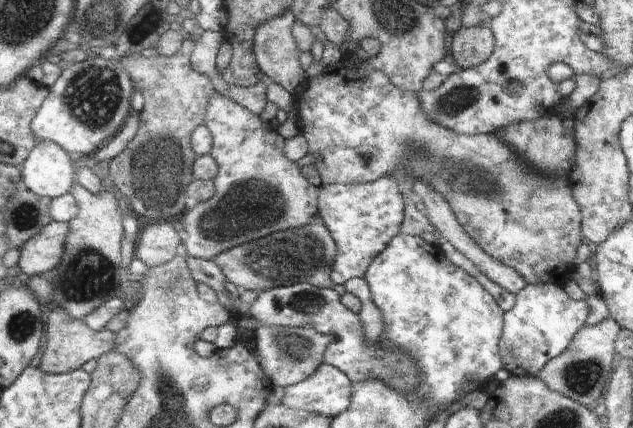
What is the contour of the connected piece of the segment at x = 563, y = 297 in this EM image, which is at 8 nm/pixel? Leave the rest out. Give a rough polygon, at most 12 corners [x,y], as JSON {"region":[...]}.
{"region":[[527,284],[498,344],[513,377],[539,376],[586,324],[589,305]]}

